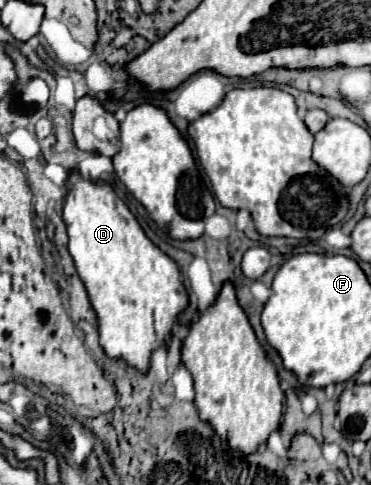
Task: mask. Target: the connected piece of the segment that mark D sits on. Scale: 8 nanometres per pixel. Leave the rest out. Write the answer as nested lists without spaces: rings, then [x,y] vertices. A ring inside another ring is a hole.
[[[78,171],[72,173],[68,181],[64,223],[70,237],[70,255],[86,287],[90,305],[98,317],[98,335],[104,353],[110,359],[126,361],[140,373],[148,373],[152,351],[166,345],[166,339],[172,333],[174,319],[180,317],[188,307],[188,293],[182,283],[178,265],[144,235],[136,217],[128,211],[124,201],[118,199],[118,195],[108,183],[84,181]]]

